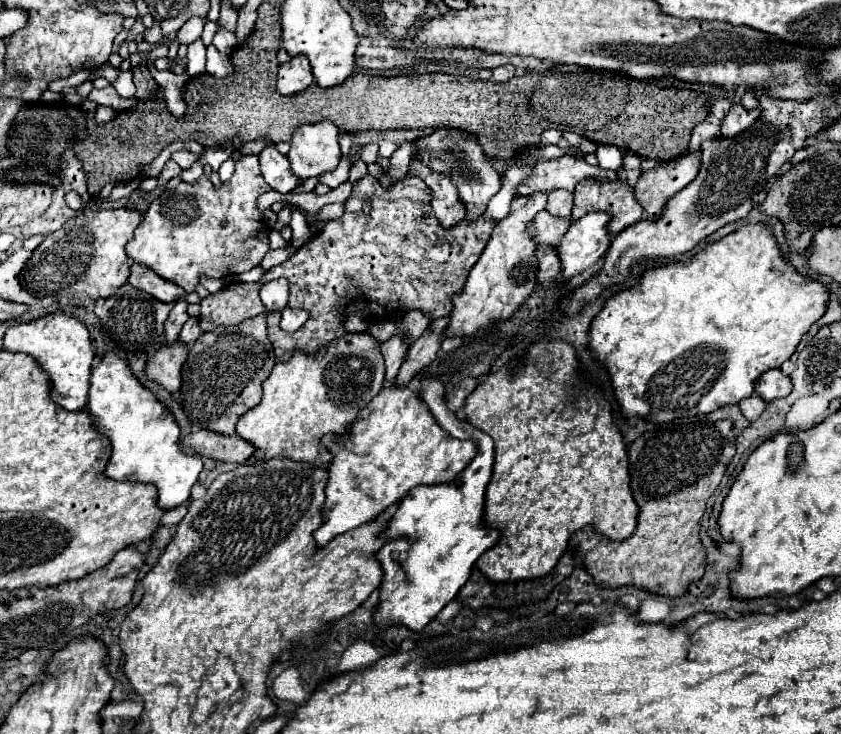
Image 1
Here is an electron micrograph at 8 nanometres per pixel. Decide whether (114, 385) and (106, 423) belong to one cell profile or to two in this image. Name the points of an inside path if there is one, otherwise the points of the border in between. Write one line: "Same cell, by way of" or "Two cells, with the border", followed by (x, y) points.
Same cell, by way of (109, 419)

